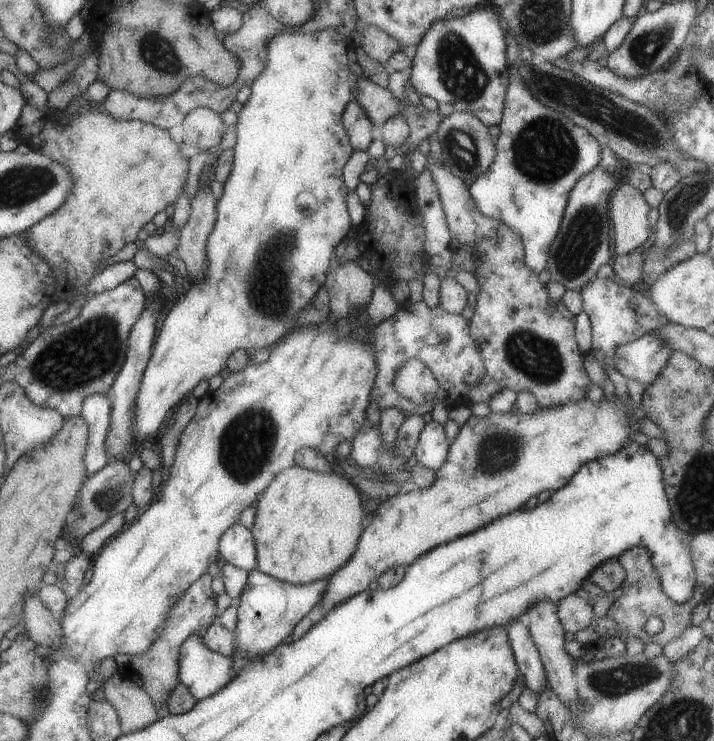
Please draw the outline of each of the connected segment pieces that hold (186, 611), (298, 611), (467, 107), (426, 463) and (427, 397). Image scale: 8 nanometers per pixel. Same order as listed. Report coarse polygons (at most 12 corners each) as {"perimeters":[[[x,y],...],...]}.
{"perimeters":[[[210,574],[172,602],[144,654],[114,657],[160,714],[178,680],[180,646],[217,620]],[[257,569],[235,646],[256,660],[319,604],[331,578],[294,585]],[[491,4],[432,24],[407,73],[441,117],[499,126],[510,84]],[[428,422],[414,448],[418,463],[438,471],[450,446],[444,426]],[[406,360],[392,384],[418,405],[434,401],[434,374],[420,360]]]}

